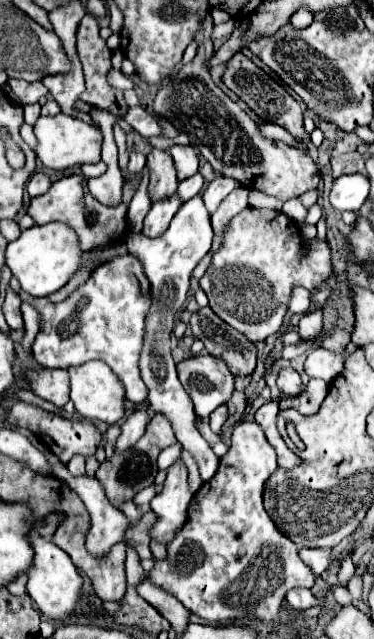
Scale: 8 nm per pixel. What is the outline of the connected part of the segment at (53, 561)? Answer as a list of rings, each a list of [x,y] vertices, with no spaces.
[[[29,534],[27,542],[31,544],[33,554],[35,554],[33,564],[27,570],[27,578],[29,578],[27,580],[27,594],[33,598],[33,602],[39,606],[39,610],[47,618],[65,622],[71,616],[71,612],[73,612],[73,608],[77,604],[83,580],[81,580],[77,568],[73,566],[71,558],[63,550],[59,550],[53,542],[41,538],[39,534]]]

